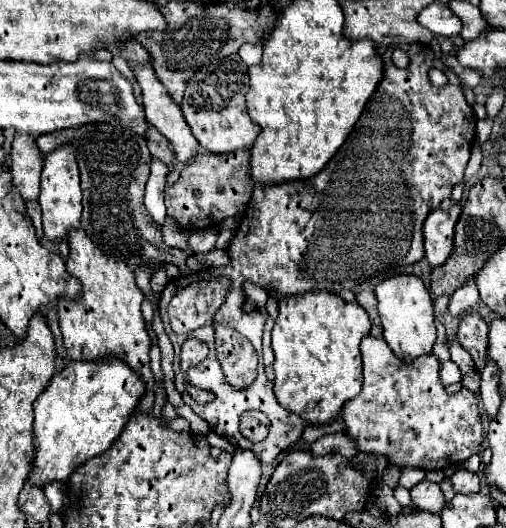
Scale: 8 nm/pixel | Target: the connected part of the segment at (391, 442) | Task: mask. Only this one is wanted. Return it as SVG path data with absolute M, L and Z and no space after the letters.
M365 336L361 342L361 354L363 354L363 388L361 392L343 404L343 422L345 432L353 442L357 442L357 450L365 454L381 454L389 460L385 470L385 482L387 486L395 488L401 476L401 470L405 466L421 468L421 470L443 470L447 466L453 466L457 462L467 460L473 454L481 452L483 442L483 424L481 424L481 412L479 402L473 392L459 390L459 394L447 394L445 386L439 378L439 360L433 354L425 354L421 358L415 358L411 364L403 364L393 350L389 350L387 342L383 338Z

